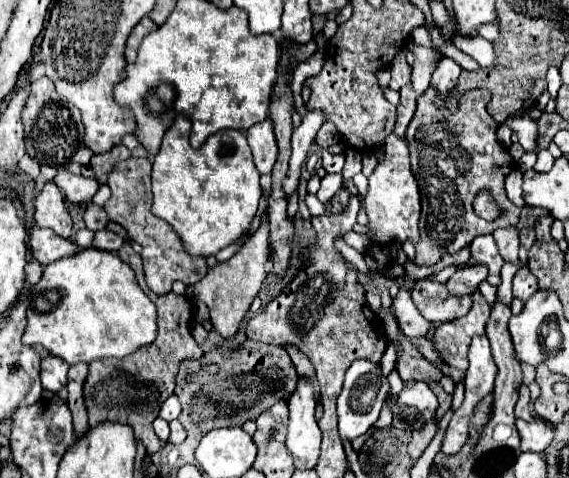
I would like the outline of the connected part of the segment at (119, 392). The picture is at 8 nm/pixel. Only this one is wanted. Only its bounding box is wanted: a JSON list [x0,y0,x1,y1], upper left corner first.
[85,243,203,453]

